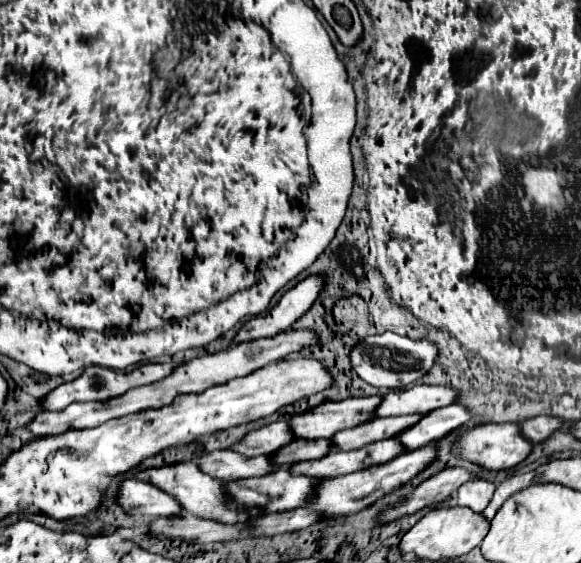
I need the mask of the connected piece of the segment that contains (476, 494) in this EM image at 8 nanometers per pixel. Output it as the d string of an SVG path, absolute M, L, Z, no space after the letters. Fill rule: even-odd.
M468 481L458 489L458 505L464 505L474 513L482 513L488 507L488 501L492 501L494 489L496 485L492 481Z

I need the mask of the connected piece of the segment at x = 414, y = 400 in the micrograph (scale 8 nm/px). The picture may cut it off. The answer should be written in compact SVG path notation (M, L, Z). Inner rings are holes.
M414 385L404 391L390 391L384 395L382 405L376 409L378 417L390 415L410 415L410 413L430 413L430 409L440 409L458 403L460 391L454 387L434 387L434 385Z

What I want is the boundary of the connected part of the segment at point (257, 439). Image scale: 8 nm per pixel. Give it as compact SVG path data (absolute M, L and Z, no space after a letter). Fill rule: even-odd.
M276 421L276 423L270 423L262 429L258 429L258 431L248 433L242 443L234 445L234 451L242 453L242 455L250 455L250 457L274 455L284 445L288 445L290 441L296 441L296 439L298 437L294 435L288 421Z

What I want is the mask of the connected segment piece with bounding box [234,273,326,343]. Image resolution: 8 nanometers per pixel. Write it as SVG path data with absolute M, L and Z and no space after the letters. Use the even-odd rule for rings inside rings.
M320 273L302 279L296 287L288 289L282 295L278 305L274 305L268 315L258 315L244 323L242 329L236 333L234 341L242 343L260 337L274 337L276 333L290 329L294 321L298 321L306 311L310 311L314 301L320 297L324 285L326 277Z

